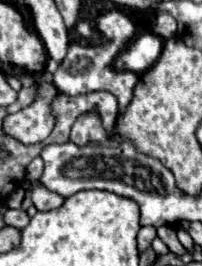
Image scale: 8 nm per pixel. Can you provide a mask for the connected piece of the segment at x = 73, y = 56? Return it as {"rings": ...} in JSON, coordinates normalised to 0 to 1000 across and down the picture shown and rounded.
{"rings":[[[564,154],[485,169],[485,177],[416,177],[386,162],[347,162],[317,229],[287,244],[287,259],[267,274],[267,320],[317,357],[406,357],[406,350],[446,350],[446,342],[485,342],[485,335],[574,350],[584,387],[594,387],[594,417],[614,417],[614,402],[653,372],[653,335],[683,305],[683,282],[653,267],[574,267],[564,229],[604,184],[614,177]]]}

